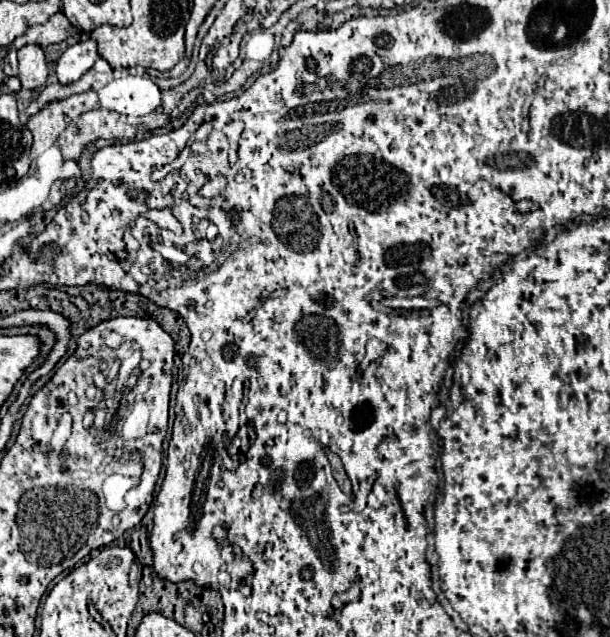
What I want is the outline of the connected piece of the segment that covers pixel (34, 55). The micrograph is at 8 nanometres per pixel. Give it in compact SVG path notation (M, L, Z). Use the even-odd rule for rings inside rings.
M25 45L19 51L19 79L27 89L37 89L47 81L49 67L45 63L45 51L39 45Z

